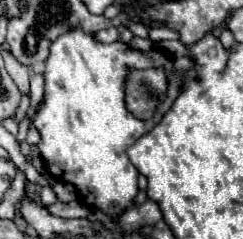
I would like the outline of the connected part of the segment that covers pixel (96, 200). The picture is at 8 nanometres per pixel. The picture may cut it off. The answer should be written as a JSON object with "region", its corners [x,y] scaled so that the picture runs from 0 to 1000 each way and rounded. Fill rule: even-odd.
{"region":[[[342,130],[251,146],[193,247],[177,448],[136,515],[169,556],[160,632],[202,724],[309,774],[350,858],[424,874],[465,908],[547,858],[564,816],[572,715],[531,674],[523,623],[663,506],[663,473],[638,473],[613,506],[531,481],[506,423],[514,389],[498,381],[498,331],[514,331],[531,280],[613,289],[621,213],[564,213],[490,172],[449,188],[399,180]]]}

